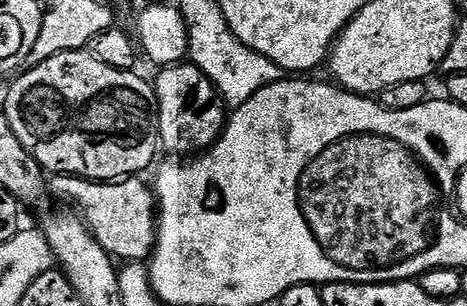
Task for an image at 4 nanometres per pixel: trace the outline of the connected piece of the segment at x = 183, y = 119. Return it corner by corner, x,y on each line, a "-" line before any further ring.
191,63
166,65
157,73
160,74
154,80
154,88
160,126
159,144
163,148
165,145
172,155
192,155
207,149
226,124
226,106
216,88
201,69

